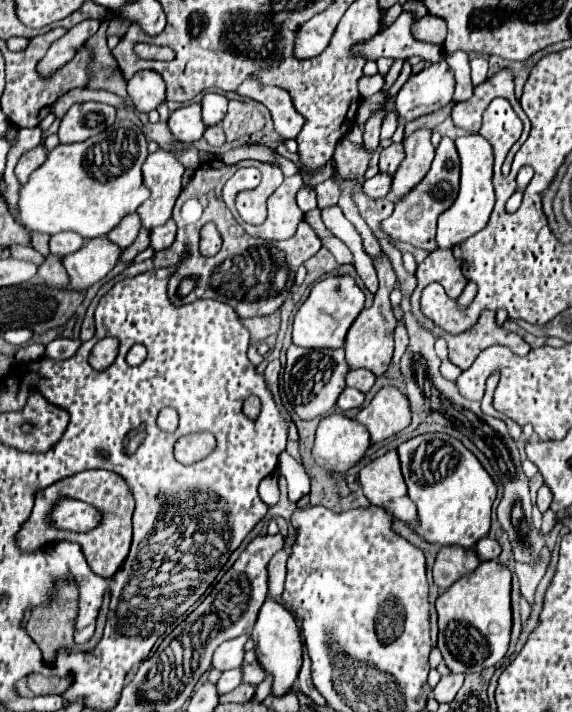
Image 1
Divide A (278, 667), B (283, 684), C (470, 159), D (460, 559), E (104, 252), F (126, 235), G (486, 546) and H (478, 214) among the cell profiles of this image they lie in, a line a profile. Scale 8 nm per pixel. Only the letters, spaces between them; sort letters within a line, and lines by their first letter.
A B
C H
D
E
F
G

